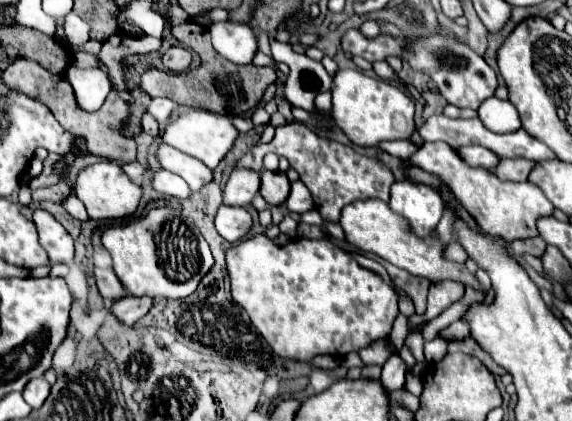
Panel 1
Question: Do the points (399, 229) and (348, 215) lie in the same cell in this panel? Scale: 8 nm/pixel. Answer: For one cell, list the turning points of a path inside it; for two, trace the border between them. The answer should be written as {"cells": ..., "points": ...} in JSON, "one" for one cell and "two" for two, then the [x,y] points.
{"cells":"one","points":[[373,224]]}

